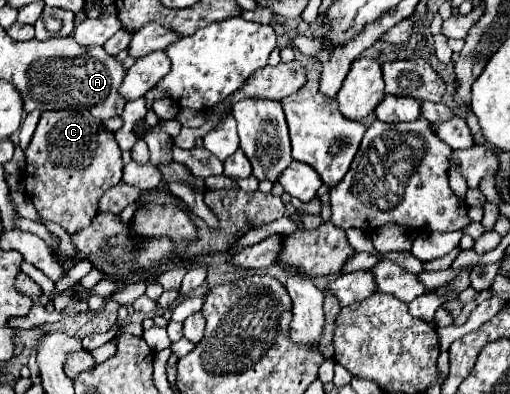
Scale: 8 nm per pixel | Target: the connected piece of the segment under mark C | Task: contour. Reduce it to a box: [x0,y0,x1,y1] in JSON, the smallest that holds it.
[22,110,122,235]

